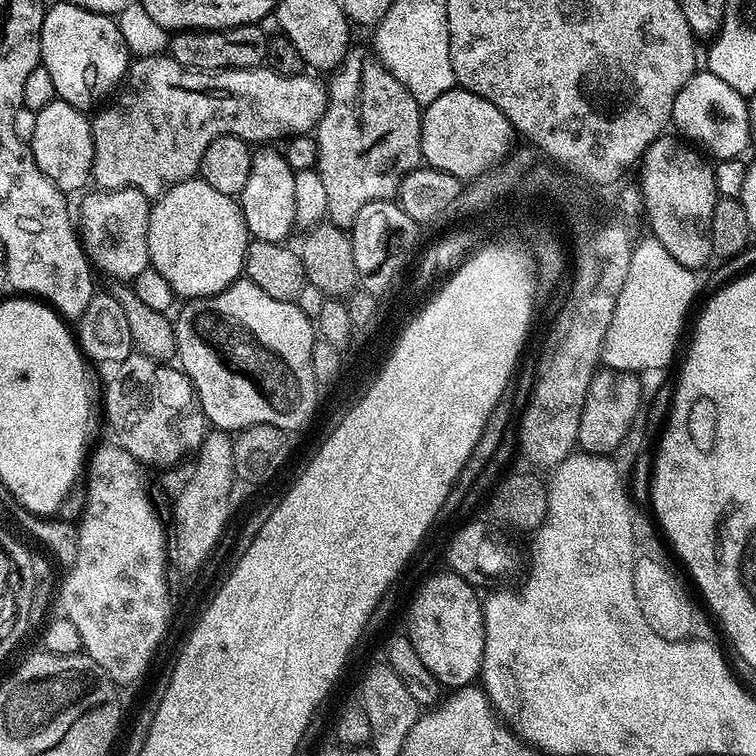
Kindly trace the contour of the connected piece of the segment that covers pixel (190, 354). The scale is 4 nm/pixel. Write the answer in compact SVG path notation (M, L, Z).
M247 278L234 281L225 292L219 292L213 296L197 296L189 299L185 304L188 305L177 316L174 316L176 354L179 367L188 377L192 387L196 389L196 397L200 399L200 408L204 412L207 423L216 430L239 430L255 424L269 424L285 430L302 429L302 422L318 405L318 391L312 379L314 367L311 365L311 352L318 341L318 332L314 327L314 321L306 314L302 314L302 310L295 302L282 302L278 298L270 298L270 294L266 294L266 290L258 290L258 286L254 286L254 282L250 282Z

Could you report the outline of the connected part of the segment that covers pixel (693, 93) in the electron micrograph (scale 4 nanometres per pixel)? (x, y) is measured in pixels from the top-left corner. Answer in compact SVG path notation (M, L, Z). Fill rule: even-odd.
M707 70L697 71L678 92L674 100L672 124L674 128L678 128L677 133L687 141L699 147L704 146L703 153L715 161L741 157L752 139L747 99Z

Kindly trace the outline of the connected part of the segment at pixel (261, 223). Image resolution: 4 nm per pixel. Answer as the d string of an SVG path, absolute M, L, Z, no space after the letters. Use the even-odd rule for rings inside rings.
M264 146L252 153L250 178L239 194L240 209L252 240L274 242L287 241L291 230L296 226L295 218L295 176L296 173L288 164L288 157L283 151L275 152L275 147Z

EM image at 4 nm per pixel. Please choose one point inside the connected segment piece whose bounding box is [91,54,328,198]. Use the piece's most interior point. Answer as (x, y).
(168, 114)

